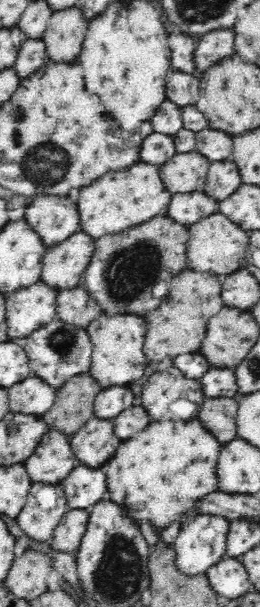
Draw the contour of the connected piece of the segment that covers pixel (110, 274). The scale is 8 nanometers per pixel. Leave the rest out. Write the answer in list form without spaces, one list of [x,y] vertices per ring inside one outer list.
[[[157,216],[150,222],[133,226],[126,232],[109,234],[105,237],[95,239],[94,252],[90,256],[90,262],[82,275],[82,287],[97,303],[102,306],[104,313],[112,314],[134,314],[134,316],[144,316],[152,310],[158,308],[162,302],[160,298],[154,296],[154,282],[168,280],[182,272],[186,268],[186,242],[188,242],[188,232],[184,226],[178,226],[176,222],[170,222],[170,218]]]

